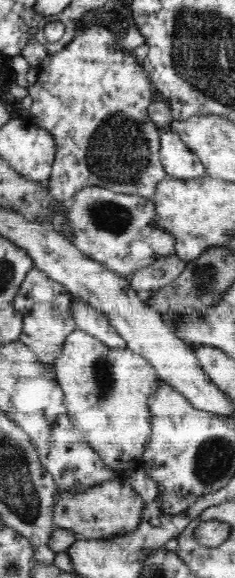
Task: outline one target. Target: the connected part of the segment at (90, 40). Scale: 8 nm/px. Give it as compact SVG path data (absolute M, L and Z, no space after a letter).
M91 24L62 51L48 53L37 69L37 82L28 88L34 101L29 110L33 123L46 128L56 142L51 175L45 182L50 195L68 203L87 186L97 186L114 193L152 197L158 183L167 177L159 158L162 131L148 116L148 107L153 103L152 83L135 55L122 51L108 28Z

